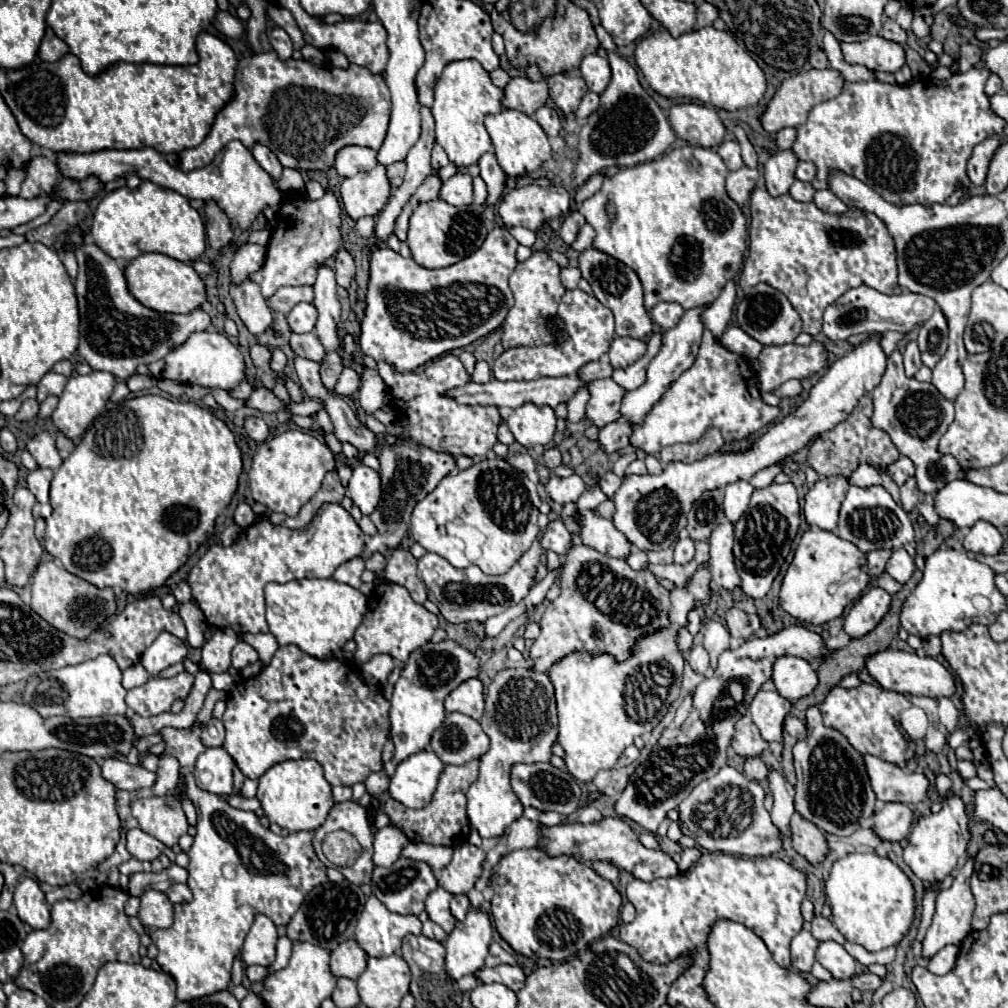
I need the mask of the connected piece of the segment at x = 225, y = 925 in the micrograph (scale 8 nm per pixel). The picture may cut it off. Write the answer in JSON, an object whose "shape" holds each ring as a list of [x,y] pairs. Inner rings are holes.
{"shape":[[[197,721],[189,729],[175,729],[175,727],[163,727],[159,731],[165,751],[163,755],[173,755],[177,757],[181,769],[181,791],[185,797],[191,799],[191,803],[197,809],[197,835],[193,839],[193,845],[189,849],[189,879],[187,885],[193,891],[193,901],[175,905],[175,921],[171,925],[171,935],[165,935],[163,929],[151,931],[151,939],[159,949],[157,963],[161,969],[173,977],[177,983],[177,999],[179,1001],[193,1001],[205,995],[213,995],[217,991],[223,991],[231,983],[231,963],[235,955],[243,947],[243,939],[255,919],[257,913],[263,913],[273,919],[275,925],[287,925],[289,919],[295,915],[295,911],[301,907],[305,901],[305,895],[315,887],[327,881],[325,867],[317,859],[311,839],[313,835],[309,831],[299,831],[299,833],[289,833],[287,837],[275,835],[269,829],[263,829],[257,815],[253,811],[241,811],[233,809],[225,799],[211,795],[195,785],[193,779],[193,767],[197,757],[207,749],[201,743],[201,729]]]}

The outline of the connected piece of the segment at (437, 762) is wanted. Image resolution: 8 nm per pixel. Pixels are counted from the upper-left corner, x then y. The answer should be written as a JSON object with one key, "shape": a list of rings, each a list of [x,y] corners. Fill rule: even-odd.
{"shape":[[[419,751],[397,765],[389,781],[389,795],[411,809],[425,807],[435,789],[445,765],[433,751]]]}

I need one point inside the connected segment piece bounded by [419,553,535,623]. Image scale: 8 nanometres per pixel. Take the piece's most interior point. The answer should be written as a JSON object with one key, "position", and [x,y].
{"position":[462,595]}

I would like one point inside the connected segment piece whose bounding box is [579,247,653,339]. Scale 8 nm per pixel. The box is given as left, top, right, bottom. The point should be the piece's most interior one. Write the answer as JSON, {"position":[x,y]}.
{"position":[617,286]}

